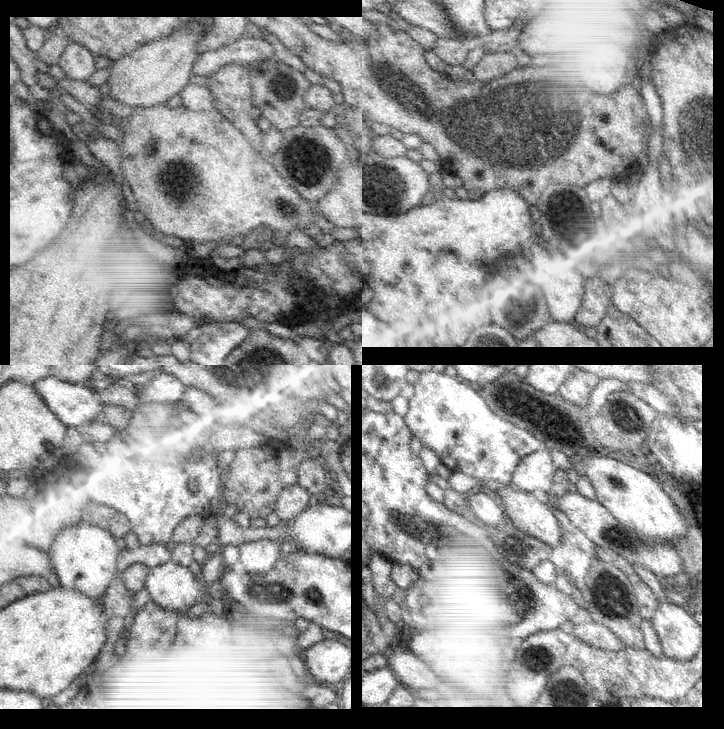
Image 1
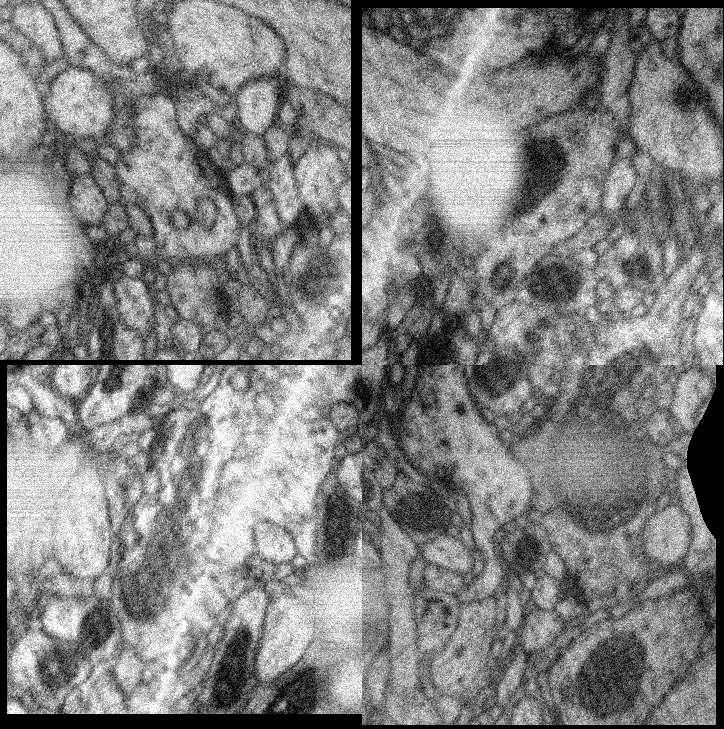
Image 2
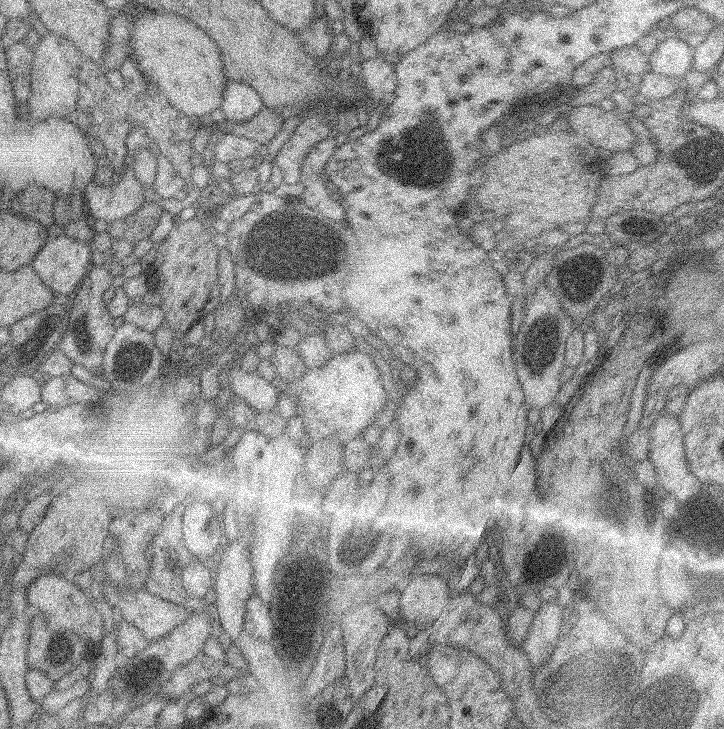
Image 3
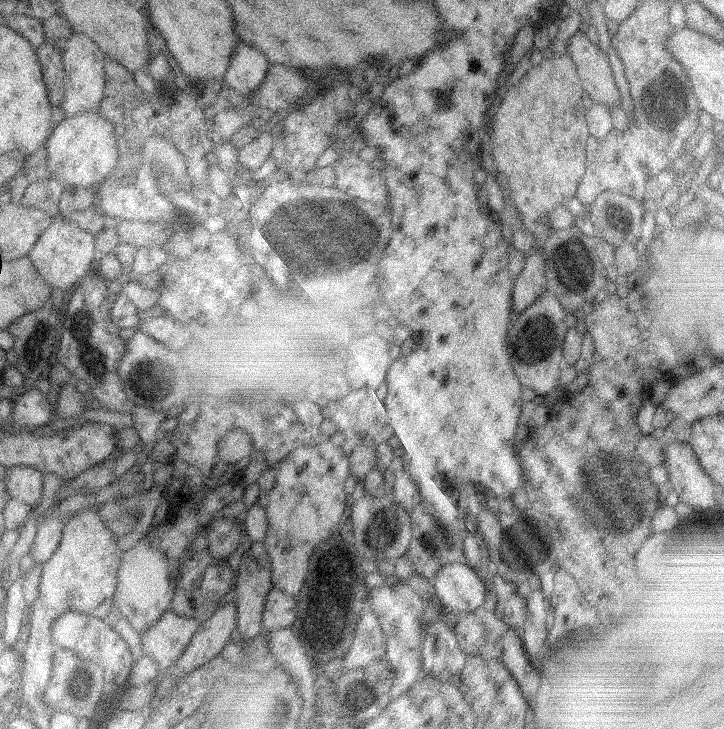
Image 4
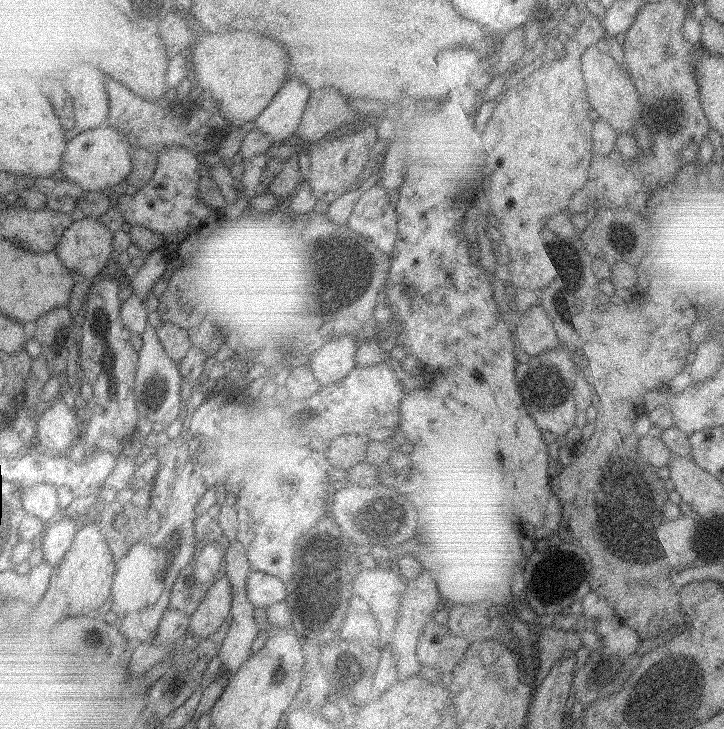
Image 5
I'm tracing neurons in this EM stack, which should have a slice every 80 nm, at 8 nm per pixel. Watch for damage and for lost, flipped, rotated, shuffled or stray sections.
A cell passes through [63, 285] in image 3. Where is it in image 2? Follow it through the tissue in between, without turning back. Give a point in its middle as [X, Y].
[89, 200]

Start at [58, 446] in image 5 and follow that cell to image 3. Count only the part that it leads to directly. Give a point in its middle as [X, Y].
[22, 393]

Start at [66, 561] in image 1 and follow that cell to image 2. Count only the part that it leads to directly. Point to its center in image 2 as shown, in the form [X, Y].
[80, 107]

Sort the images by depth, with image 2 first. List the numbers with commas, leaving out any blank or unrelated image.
2, 1, 5, 4, 3

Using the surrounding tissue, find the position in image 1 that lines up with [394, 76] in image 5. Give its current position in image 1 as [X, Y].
[71, 334]

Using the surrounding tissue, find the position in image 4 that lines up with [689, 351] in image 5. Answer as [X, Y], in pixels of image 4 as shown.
[695, 340]

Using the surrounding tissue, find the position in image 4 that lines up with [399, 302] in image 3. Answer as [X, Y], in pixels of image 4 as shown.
[417, 281]

